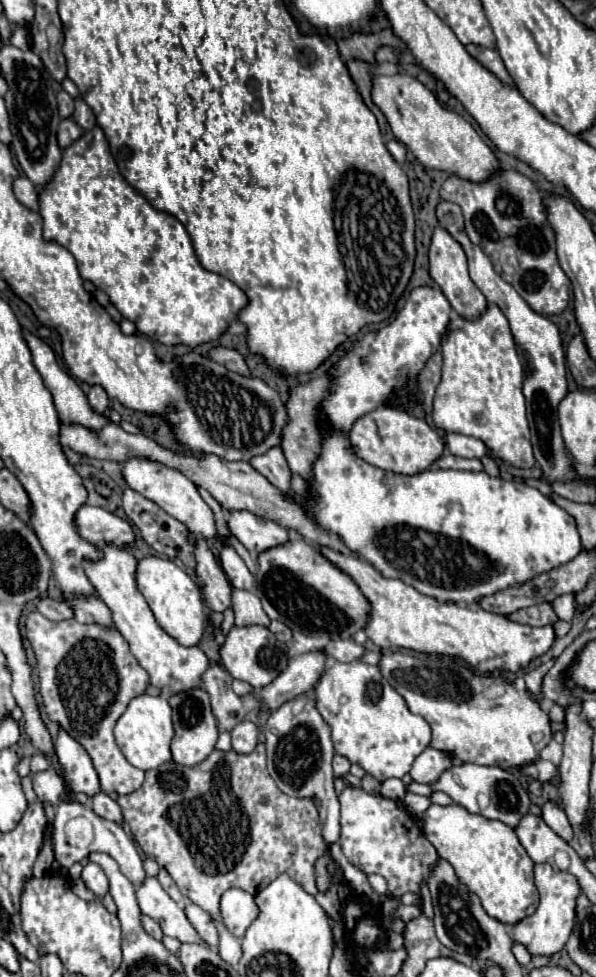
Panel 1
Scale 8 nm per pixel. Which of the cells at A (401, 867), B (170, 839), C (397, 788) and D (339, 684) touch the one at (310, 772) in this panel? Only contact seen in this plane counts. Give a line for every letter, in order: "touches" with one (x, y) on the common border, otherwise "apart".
A: touches (339, 818)
B: touches (295, 797)
C: apart
D: touches (324, 721)

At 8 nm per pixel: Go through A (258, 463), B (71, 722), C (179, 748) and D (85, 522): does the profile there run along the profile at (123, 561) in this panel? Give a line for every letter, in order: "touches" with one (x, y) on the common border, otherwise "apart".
A: apart
B: touches (132, 654)
C: touches (184, 690)
D: touches (116, 545)

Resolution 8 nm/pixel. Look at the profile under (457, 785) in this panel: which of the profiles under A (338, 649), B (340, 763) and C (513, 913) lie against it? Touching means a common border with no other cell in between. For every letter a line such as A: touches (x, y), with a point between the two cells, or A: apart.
A: apart
B: apart
C: touches (483, 815)

